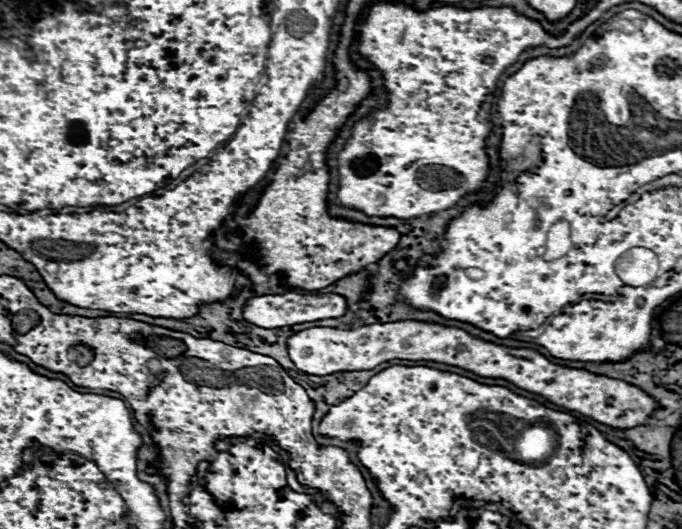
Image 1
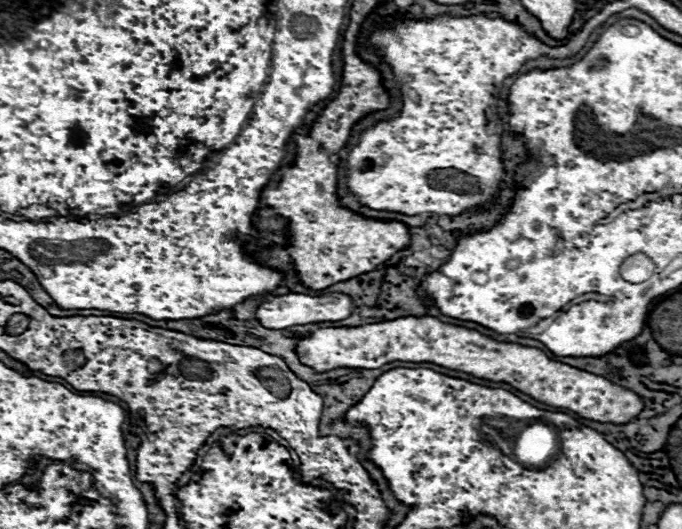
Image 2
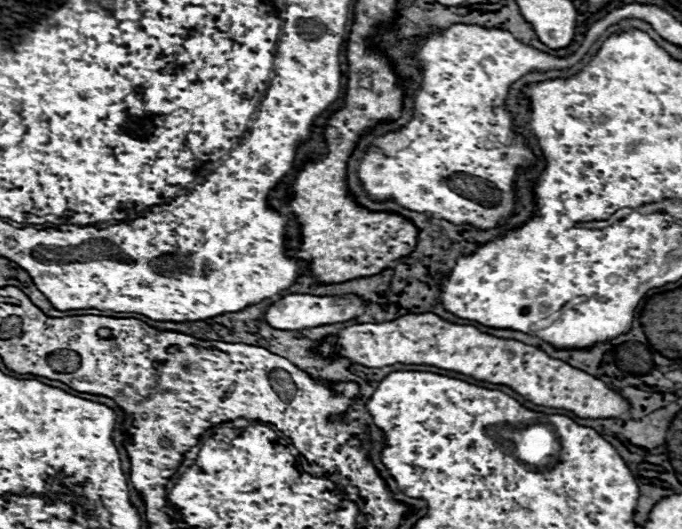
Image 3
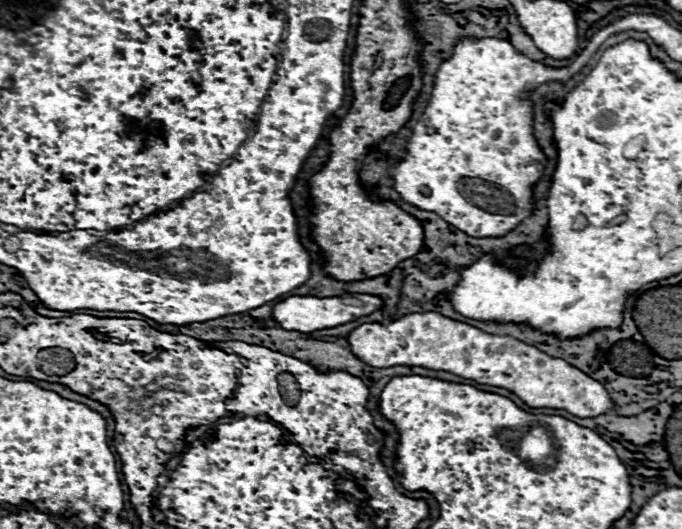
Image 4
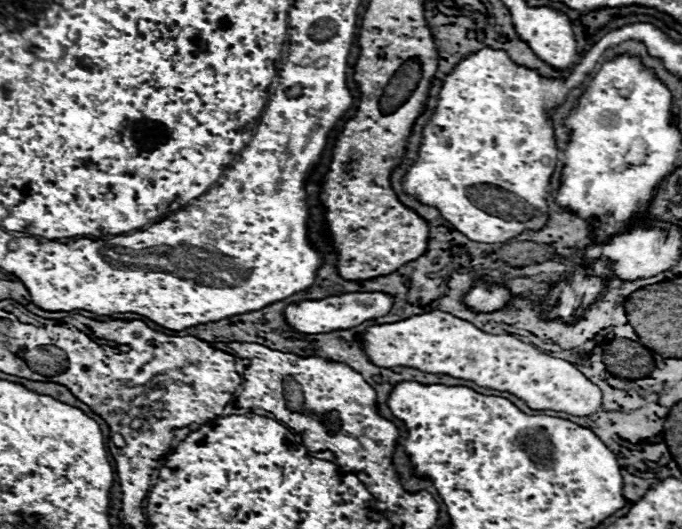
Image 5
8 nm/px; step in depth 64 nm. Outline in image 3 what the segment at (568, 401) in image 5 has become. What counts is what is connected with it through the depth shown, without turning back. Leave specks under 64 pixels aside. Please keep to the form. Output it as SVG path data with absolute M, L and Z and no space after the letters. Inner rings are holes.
M432 312L406 314L384 324L356 324L344 328L338 336L330 336L328 342L322 344L320 352L324 356L338 352L340 356L356 364L366 364L368 368L382 368L400 362L454 370L490 384L504 384L532 404L566 408L580 418L620 418L630 408L628 400L612 392L602 380L562 360L550 358L534 346L484 334L474 326L452 324Z

